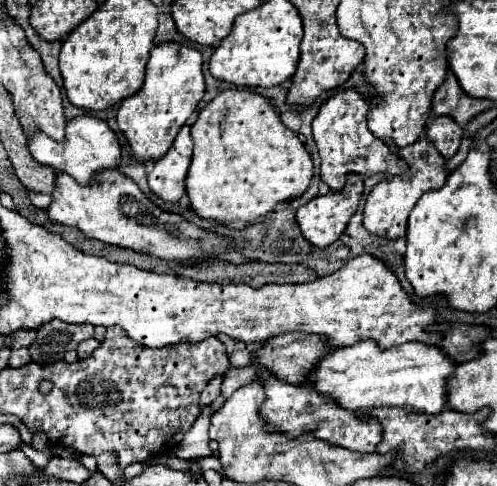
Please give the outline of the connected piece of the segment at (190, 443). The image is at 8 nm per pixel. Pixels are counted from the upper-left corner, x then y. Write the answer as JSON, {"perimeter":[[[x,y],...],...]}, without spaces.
{"perimeter":[[[204,408],[194,426],[184,434],[182,442],[176,446],[174,454],[178,458],[206,458],[214,452],[208,448],[208,424],[210,424],[210,408]]]}

